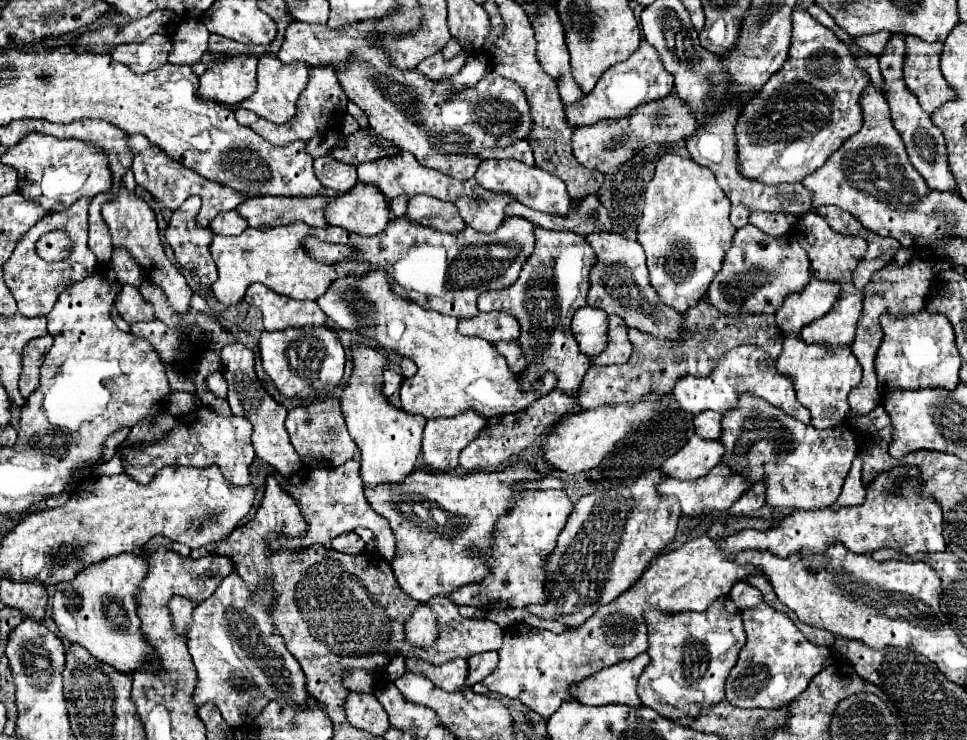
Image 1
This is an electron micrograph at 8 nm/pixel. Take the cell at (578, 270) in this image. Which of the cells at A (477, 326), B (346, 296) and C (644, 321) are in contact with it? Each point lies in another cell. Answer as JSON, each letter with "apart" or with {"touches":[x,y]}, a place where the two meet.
{"A":{"touches":[507,313]},"B":{"touches":[536,379]},"C":{"touches":[591,268]}}

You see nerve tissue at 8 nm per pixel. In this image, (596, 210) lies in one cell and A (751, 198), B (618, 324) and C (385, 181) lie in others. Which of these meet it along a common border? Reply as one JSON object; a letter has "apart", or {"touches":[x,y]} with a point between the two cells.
{"A":"apart","B":"apart","C":{"touches":[505,208]}}

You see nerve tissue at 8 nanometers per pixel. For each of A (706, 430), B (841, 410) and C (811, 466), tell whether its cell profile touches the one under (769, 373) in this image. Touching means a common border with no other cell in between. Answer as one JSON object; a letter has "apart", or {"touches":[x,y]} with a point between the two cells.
{"A":{"touches":[708,409]},"B":{"touches":[795,391]},"C":{"touches":[771,405]}}

